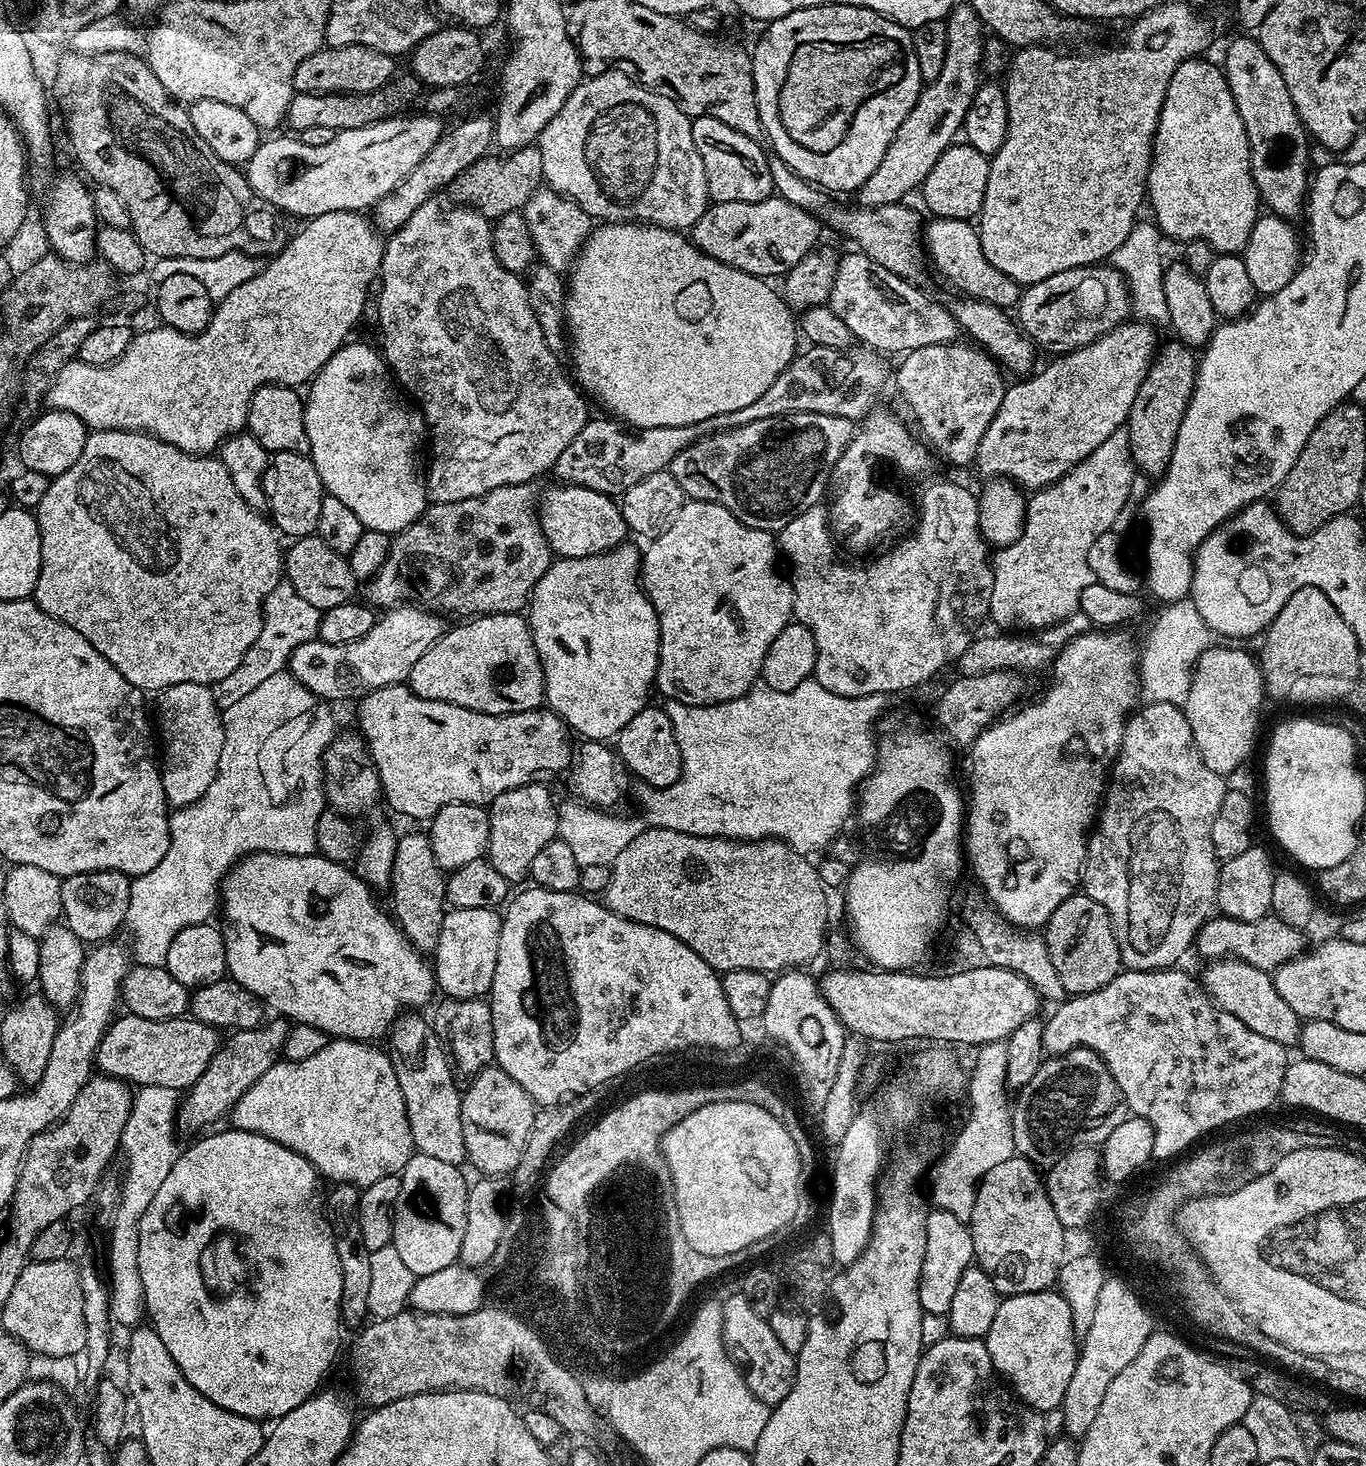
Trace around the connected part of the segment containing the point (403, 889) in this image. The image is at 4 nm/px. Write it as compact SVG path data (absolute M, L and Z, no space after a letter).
M423 831L408 832L405 836L403 833L397 839L390 885L390 893L392 892L390 912L396 923L400 925L404 938L421 954L435 953L438 934L442 934L442 922L446 911L445 879L445 869L438 866L434 850Z

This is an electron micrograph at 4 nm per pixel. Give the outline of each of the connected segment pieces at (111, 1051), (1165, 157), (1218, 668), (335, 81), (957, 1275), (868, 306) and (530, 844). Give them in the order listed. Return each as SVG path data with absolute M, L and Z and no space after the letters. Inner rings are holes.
M120 1014L108 1025L96 1047L95 1067L105 1076L113 1076L132 1086L166 1086L187 1090L200 1075L222 1043L217 1029L191 1018L147 1020Z
M1208 58L1187 60L1174 70L1152 141L1146 200L1149 205L1152 203L1154 223L1165 237L1173 236L1181 242L1205 240L1213 253L1240 254L1250 238L1250 230L1254 230L1262 201L1252 177L1246 126L1238 114L1238 106L1234 106L1234 94L1230 94L1223 67L1204 59Z
M1209 646L1205 652L1197 660L1196 669L1193 671L1193 681L1190 684L1190 694L1186 698L1186 702L1182 705L1186 718L1190 722L1190 730L1194 734L1194 742L1198 754L1202 758L1202 762L1206 762L1206 766L1210 766L1210 770L1214 770L1219 776L1225 778L1231 777L1231 772L1236 772L1244 764L1244 759L1252 752L1252 747L1256 744L1256 731L1260 728L1260 712L1256 708L1260 708L1266 701L1266 693L1264 691L1264 675L1260 673L1260 666L1255 655L1252 656L1248 652L1243 652L1243 647L1228 646L1232 648L1216 648L1216 646Z
M342 46L329 48L310 54L298 70L294 70L293 89L306 94L322 94L323 92L373 92L383 88L397 75L397 61L382 50L370 50L370 46ZM396 72L396 73L395 73Z
M929 1211L926 1218L926 1244L925 1254L922 1258L922 1274L918 1286L918 1298L925 1312L947 1316L950 1302L958 1287L962 1274L974 1264L974 1242L972 1229L967 1223L954 1214Z
M852 250L848 257L839 261L836 282L826 304L842 322L846 322L846 326L850 326L853 337L873 352L903 354L921 346L957 343L962 336L960 324L947 306L931 300L920 286L898 278L898 274L890 274L886 266L878 266L878 262L863 252Z
M547 783L527 784L507 788L494 798L488 808L490 818L490 842L486 858L509 882L525 879L535 856L546 842L558 836L558 804L552 801L552 792Z

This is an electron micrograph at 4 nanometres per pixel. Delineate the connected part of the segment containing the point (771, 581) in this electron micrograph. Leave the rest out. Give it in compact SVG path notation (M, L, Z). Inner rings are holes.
M685 499L684 504L674 514L674 522L662 530L645 547L642 552L642 587L648 595L648 601L654 606L658 614L658 630L660 631L660 657L656 667L654 681L655 691L661 692L664 700L677 700L686 702L690 706L714 706L722 702L730 702L734 698L744 696L760 680L762 662L766 658L766 650L770 650L770 642L782 634L782 630L793 619L792 614L792 581L787 575L780 576L776 569L776 556L778 560L778 540L773 533L758 530L754 526L746 526L726 506L706 502L705 500Z

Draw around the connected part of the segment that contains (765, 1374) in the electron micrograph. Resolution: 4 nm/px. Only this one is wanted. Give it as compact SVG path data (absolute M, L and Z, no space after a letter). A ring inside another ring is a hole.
M735 1294L728 1301L723 1301L724 1309L724 1344L728 1347L728 1355L736 1367L744 1373L746 1386L750 1386L750 1394L762 1403L775 1406L790 1394L790 1386L794 1386L796 1373L796 1357L778 1343L774 1330L770 1330L767 1319L754 1314L747 1298Z

